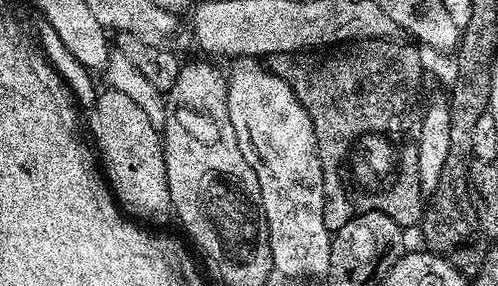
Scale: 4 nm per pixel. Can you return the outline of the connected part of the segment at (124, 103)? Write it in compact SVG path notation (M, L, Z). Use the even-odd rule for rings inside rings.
M113 88L97 95L96 104L87 116L88 128L92 131L91 143L98 153L106 183L117 201L129 213L141 212L144 216L167 213L172 207L172 199L166 178L164 141L157 128L150 126L150 118L146 118L145 112L128 95Z

